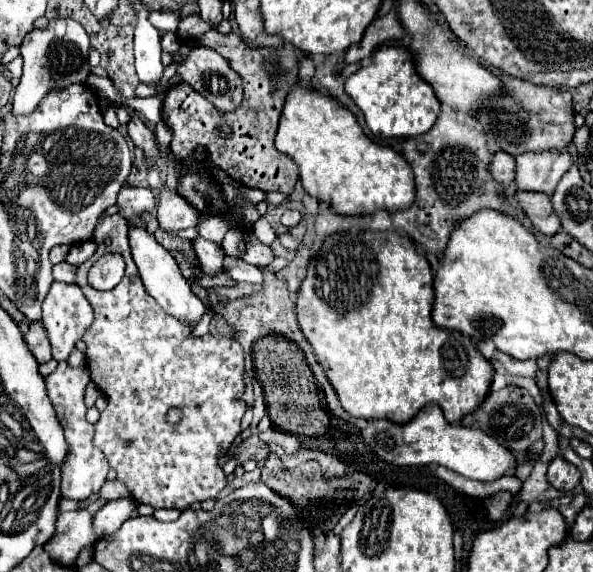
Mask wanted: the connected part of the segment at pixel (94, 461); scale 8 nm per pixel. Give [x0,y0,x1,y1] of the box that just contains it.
[45,360,109,500]

